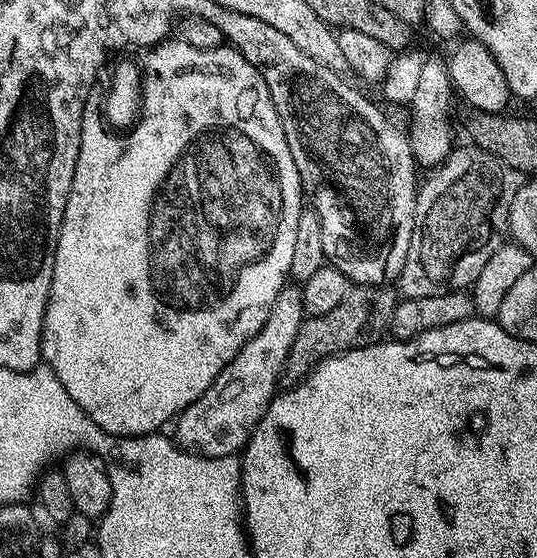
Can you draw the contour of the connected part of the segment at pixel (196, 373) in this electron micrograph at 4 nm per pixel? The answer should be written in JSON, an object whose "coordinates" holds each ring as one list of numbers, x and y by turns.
{"coordinates":[[165,39,160,44,151,46,145,52,148,54,144,57,142,72,148,76,148,113,144,113,144,125,140,125,140,129,136,129,136,137,128,137,128,141,112,141,112,137,104,137,104,133,100,133,100,125,96,125,96,109,84,109,80,146,78,147,78,163,74,167,74,179,70,187,70,195,66,199,64,218,60,224,56,258,54,259,54,275,50,283,50,295,46,303,44,326,40,336,43,364,52,369,58,383,62,383,62,387,66,387,66,395,70,395,70,399,74,399,74,403,78,403,78,407,82,407,82,411,86,411,86,415,90,419,94,419,94,423,98,423,98,427,102,427,104,433,113,433,116,437,141,437,147,433,163,430,165,428,163,425,168,420,169,424,173,419,179,417,185,407,197,401,216,382,220,372,236,358,240,348,264,326,274,307,274,299,278,299,278,295,286,288,286,282,289,280,290,259,294,256,294,231,298,230,298,221,302,210,302,190,298,167,294,167,294,155,290,155,290,147,286,143,286,135,282,131,282,123,278,119,278,111,274,107,274,99,270,99,266,79,262,79,259,71,237,49,231,47,199,49,191,46,184,39,172,40]]}

